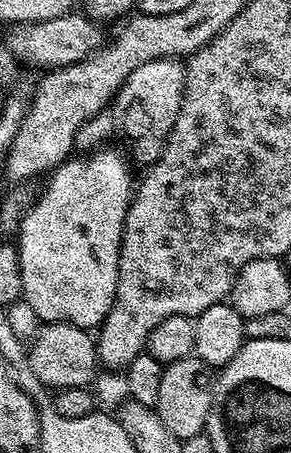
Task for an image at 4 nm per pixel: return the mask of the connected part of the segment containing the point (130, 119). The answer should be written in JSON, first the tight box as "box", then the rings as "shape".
{"box":[110,57,185,167],"shape":[[[174,57],[150,59],[142,63],[142,67],[134,67],[116,92],[110,112],[115,117],[115,128],[119,135],[121,133],[128,140],[126,153],[135,164],[137,161],[143,167],[150,167],[160,160],[182,107],[185,68],[185,62]]]}

